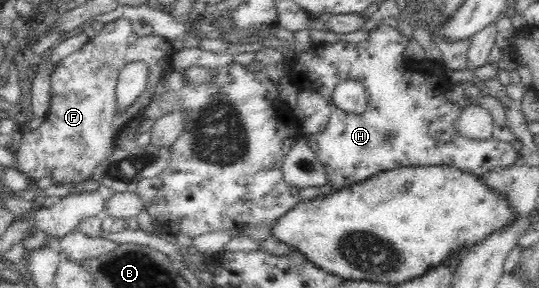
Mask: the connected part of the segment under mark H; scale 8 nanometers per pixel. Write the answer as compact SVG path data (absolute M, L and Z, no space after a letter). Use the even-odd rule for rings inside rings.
M388 22L371 30L367 42L321 43L305 52L299 52L290 62L290 80L301 89L318 92L330 104L327 126L321 132L309 135L308 143L315 156L323 163L333 190L364 181L381 171L404 166L449 166L472 175L484 176L499 166L509 166L520 160L517 149L510 142L497 138L465 137L453 129L453 122L457 120L462 109L455 101L449 102L445 99L445 92L452 86L452 83L447 81L446 68L429 59L417 61L406 58L404 52L407 43L404 32L399 31L393 22ZM344 80L358 80L363 84L367 93L368 109L362 115L348 115L334 105L334 87Z

